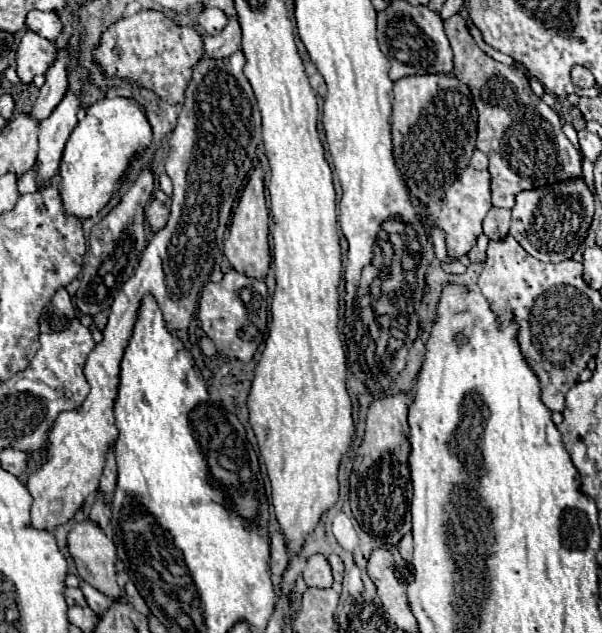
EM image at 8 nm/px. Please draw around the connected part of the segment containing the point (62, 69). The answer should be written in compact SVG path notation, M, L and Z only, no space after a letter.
M67 51L57 53L53 65L45 73L45 85L41 87L41 93L35 99L33 109L29 113L37 123L47 119L67 93L67 55Z

